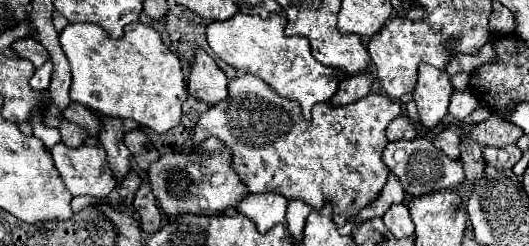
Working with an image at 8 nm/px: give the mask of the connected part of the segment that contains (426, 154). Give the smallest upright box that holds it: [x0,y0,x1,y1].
[383,138,465,196]

